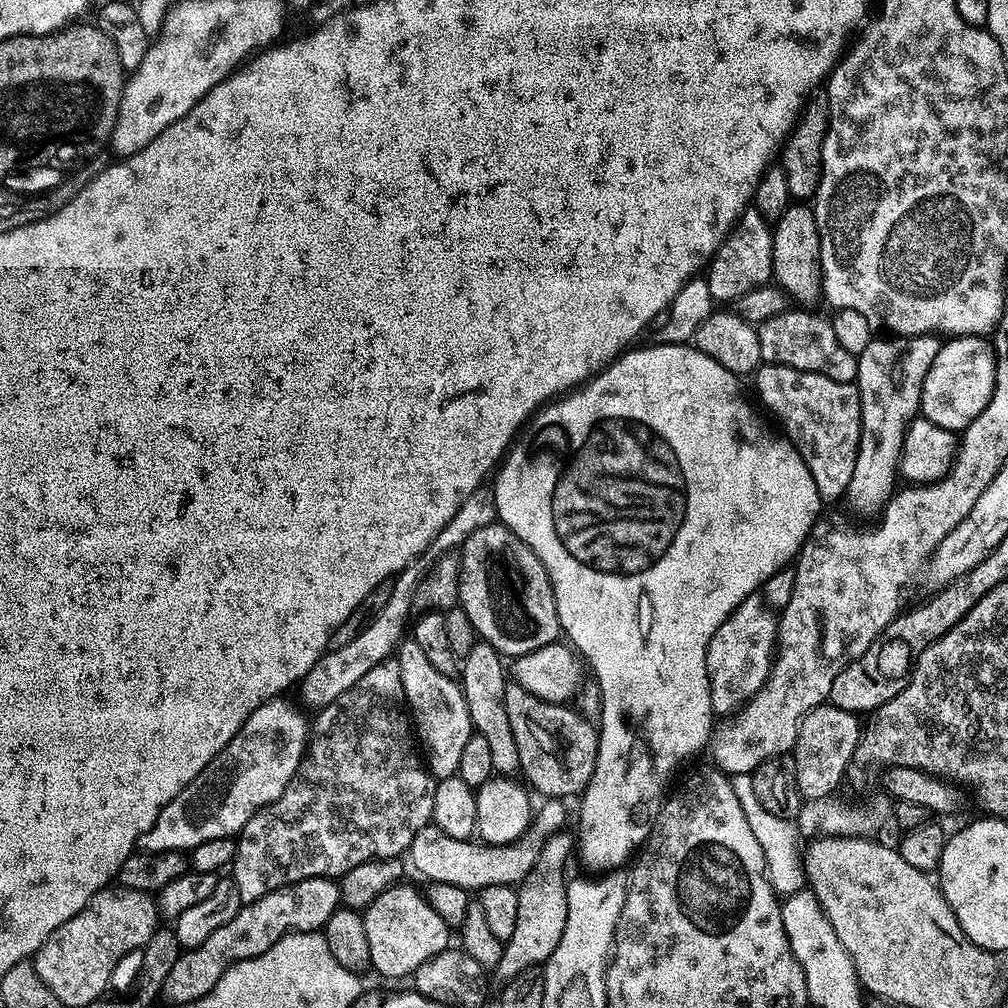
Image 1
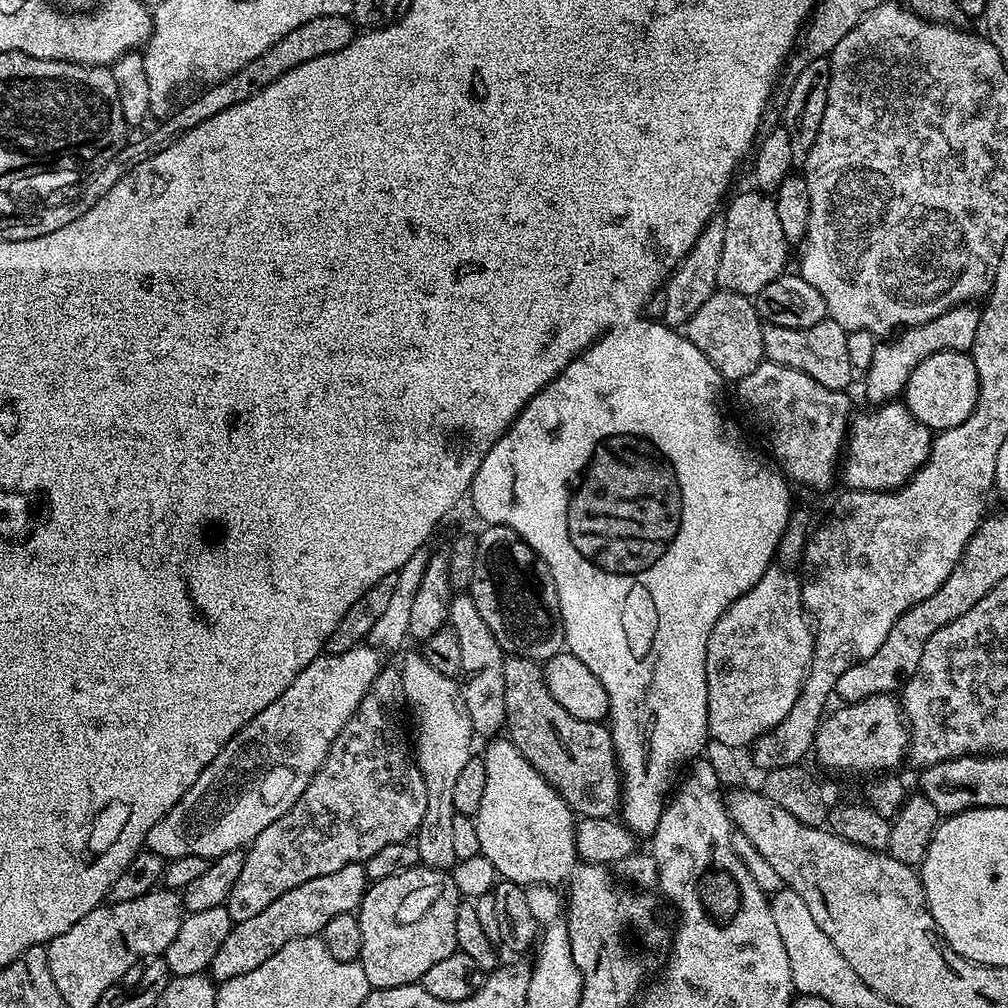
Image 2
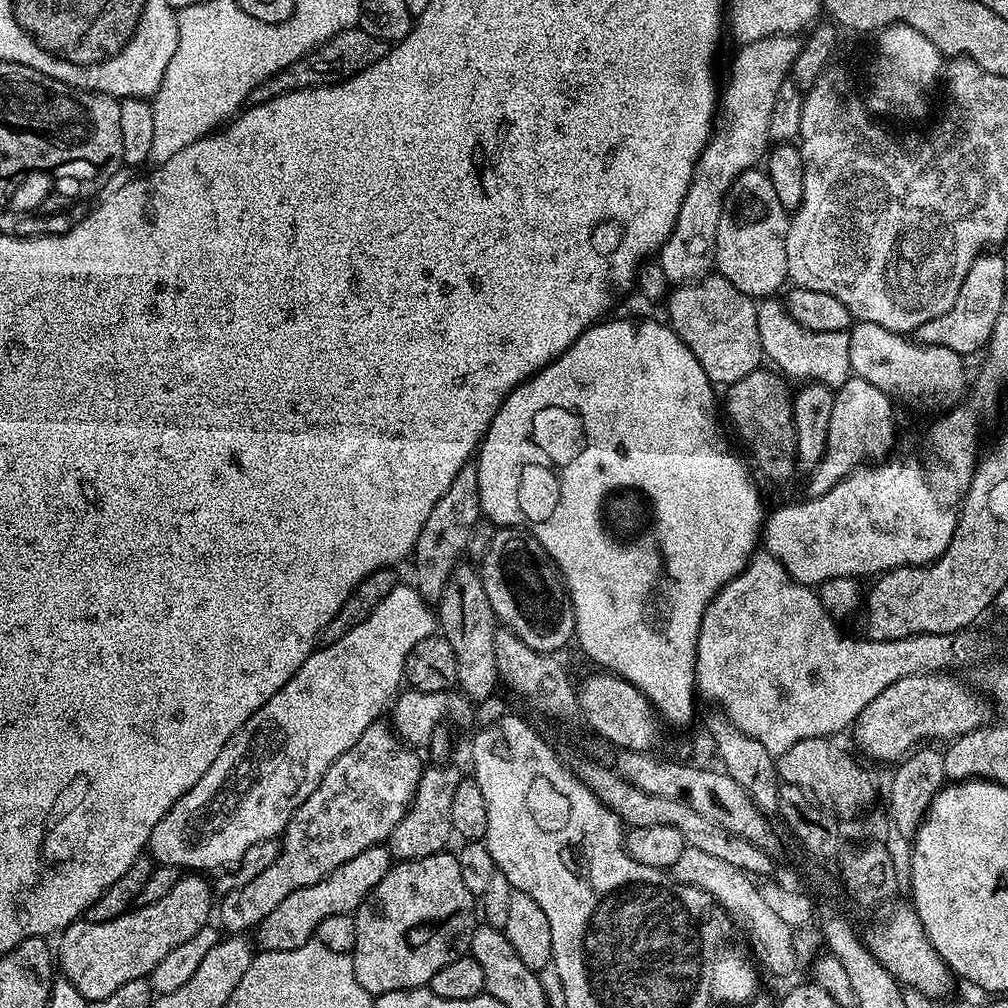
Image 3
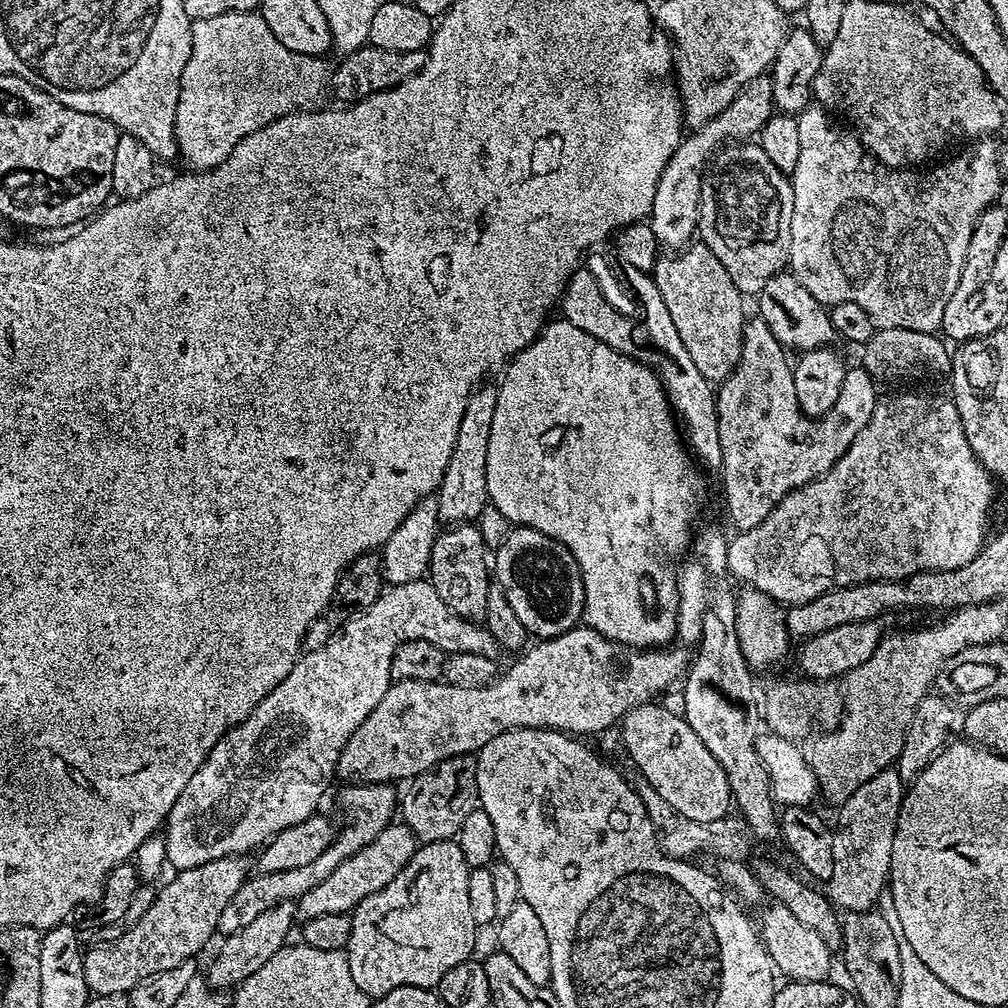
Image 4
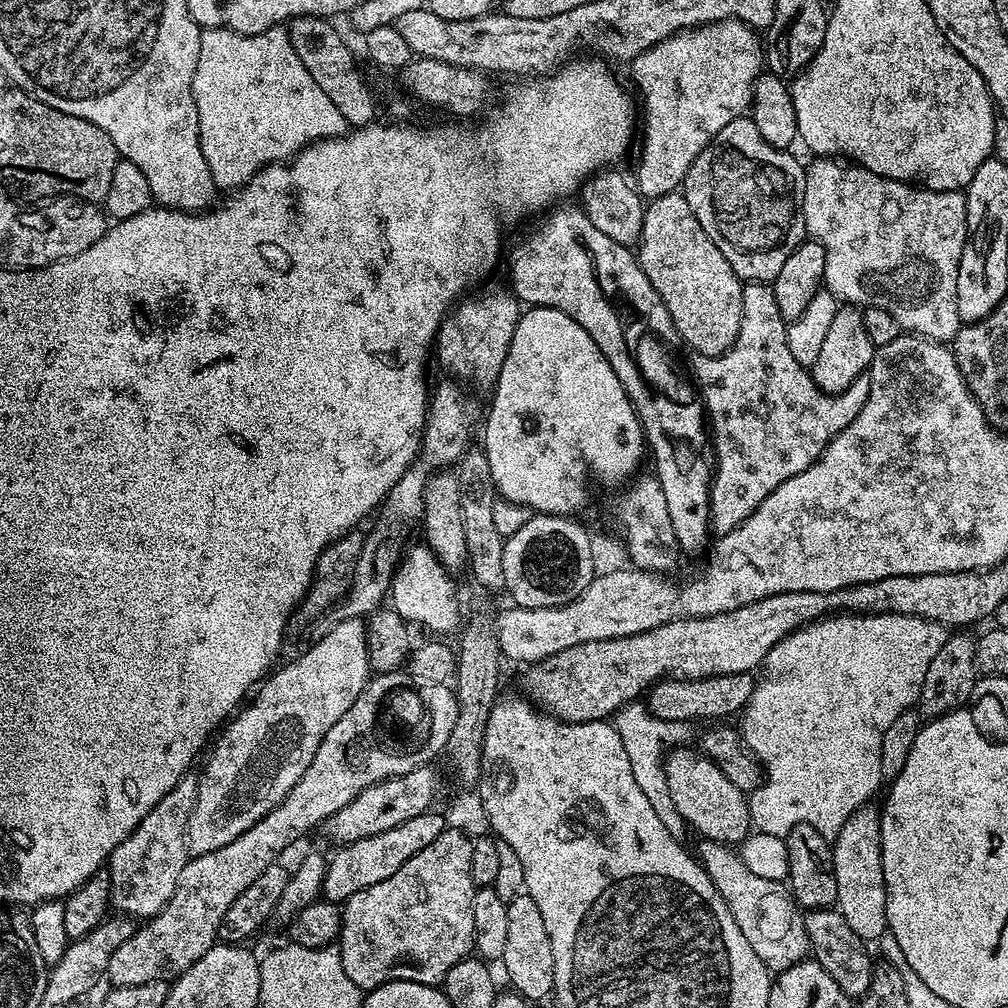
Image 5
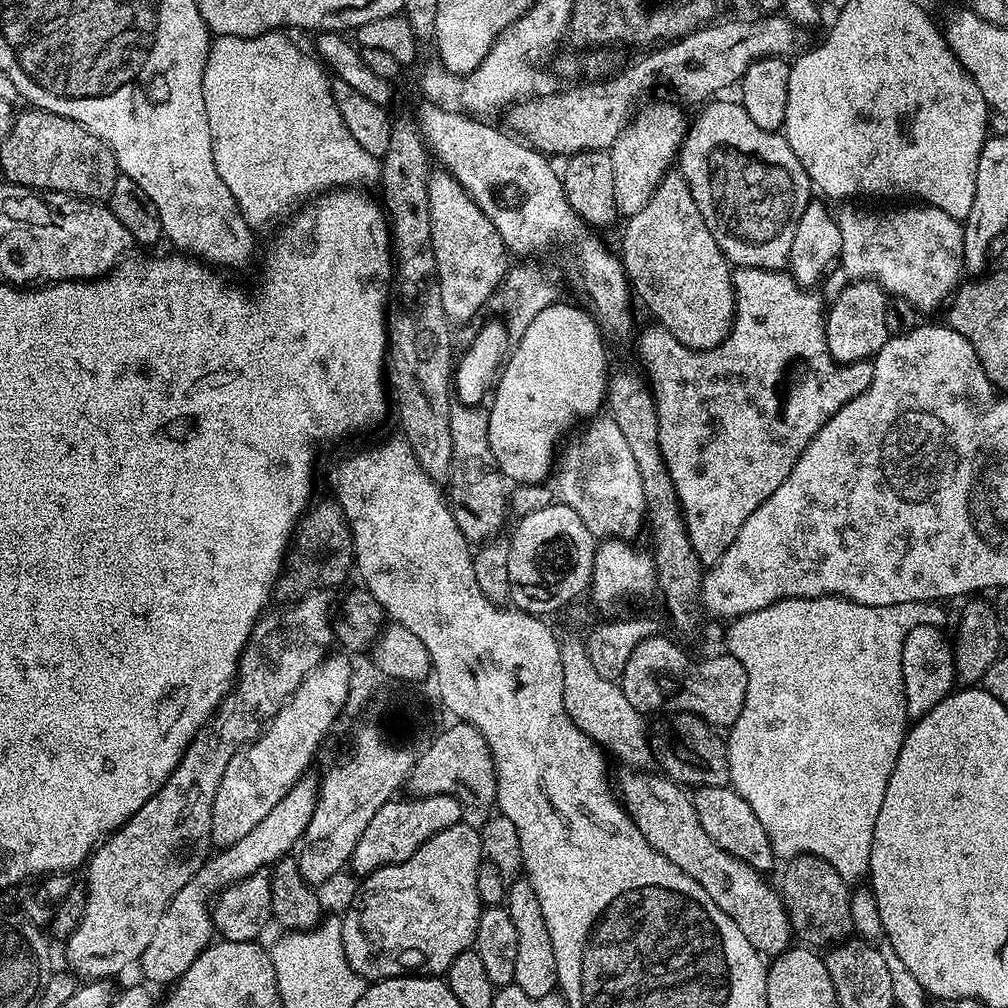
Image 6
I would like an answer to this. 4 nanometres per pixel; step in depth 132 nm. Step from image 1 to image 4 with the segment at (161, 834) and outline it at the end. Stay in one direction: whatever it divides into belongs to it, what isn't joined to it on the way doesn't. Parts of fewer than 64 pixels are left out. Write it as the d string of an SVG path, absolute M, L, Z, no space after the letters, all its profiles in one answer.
M427 579L385 587L384 591L380 593L380 597L365 612L346 621L343 628L328 641L326 646L322 646L313 652L304 652L297 660L294 670L290 670L290 674L286 674L286 678L282 678L282 682L278 682L278 686L274 686L274 690L270 690L270 694L266 694L266 698L262 698L262 702L258 702L258 706L254 706L252 713L238 726L231 728L216 743L214 750L210 750L206 762L202 762L202 766L198 766L198 774L194 774L194 778L190 778L190 782L186 782L186 790L182 790L182 794L178 794L178 802L174 802L167 821L163 825L162 835L166 842L167 863L171 867L173 864L173 869L183 870L194 866L202 866L206 862L214 862L223 856L243 857L248 854L244 852L250 851L251 848L253 850L259 849L282 830L286 830L290 826L313 816L319 809L316 807L319 806L320 799L324 796L324 787L327 786L328 779L334 776L336 772L336 764L340 761L340 751L344 749L346 742L354 734L354 730L358 730L358 726L362 726L362 722L366 722L370 710L374 710L374 706L378 706L378 702L382 702L389 684L393 683L390 674L390 662L394 658L394 650L398 650L398 646L402 646L402 642L407 640L434 642L446 654L469 652L470 654L482 654L482 658L490 658L491 660L496 660L502 652L502 649L496 645L494 638L489 634L483 623L461 620L460 617L453 614L450 606L446 606L446 602L442 602L442 598L438 598L438 590L434 590L434 586Z

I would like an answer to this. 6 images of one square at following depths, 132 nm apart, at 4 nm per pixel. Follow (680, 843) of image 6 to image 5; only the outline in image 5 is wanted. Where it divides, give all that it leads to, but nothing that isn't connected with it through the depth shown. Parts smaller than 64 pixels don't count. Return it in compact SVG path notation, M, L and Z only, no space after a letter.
M701 839L699 843L698 859L704 868L704 873L714 882L714 886L726 902L730 914L734 914L734 922L738 922L738 930L742 930L746 942L750 942L754 954L758 954L758 958L762 958L762 962L768 968L769 973L779 974L805 959L809 955L810 949L806 926L804 925L804 912L796 903L791 891L781 882L771 881L761 878L757 874L752 874L746 868L746 862L743 861L743 858L731 847L719 844L716 840Z

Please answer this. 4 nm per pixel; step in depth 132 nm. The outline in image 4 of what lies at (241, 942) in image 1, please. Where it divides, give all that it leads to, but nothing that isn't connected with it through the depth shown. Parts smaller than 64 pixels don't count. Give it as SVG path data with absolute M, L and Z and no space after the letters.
M393 822L388 827L383 828L358 854L350 854L346 862L338 862L334 874L329 874L323 882L318 882L318 886L313 886L311 890L306 890L299 900L295 901L296 914L301 921L310 918L319 918L321 914L342 914L343 912L351 913L352 909L362 902L370 894L382 890L410 862L410 858L416 852L418 841L416 835L411 832L403 822Z

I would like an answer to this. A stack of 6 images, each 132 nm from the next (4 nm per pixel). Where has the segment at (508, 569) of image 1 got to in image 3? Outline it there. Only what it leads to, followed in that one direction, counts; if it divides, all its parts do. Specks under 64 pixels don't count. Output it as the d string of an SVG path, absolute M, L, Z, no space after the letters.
M497 527L490 550L486 550L483 560L479 561L478 571L497 621L518 634L526 646L556 654L567 640L573 639L576 619L572 599L564 587L560 571L531 532L523 528Z

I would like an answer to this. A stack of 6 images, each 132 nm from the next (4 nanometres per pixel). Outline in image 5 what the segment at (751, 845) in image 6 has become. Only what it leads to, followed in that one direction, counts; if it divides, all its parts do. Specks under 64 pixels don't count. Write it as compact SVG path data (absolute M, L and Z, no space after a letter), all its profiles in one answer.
M676 746L671 749L664 757L664 769L666 770L666 786L670 786L670 798L674 798L674 806L678 810L678 814L682 814L682 818L688 823L689 829L693 833L701 832L699 835L705 840L716 840L719 844L725 846L736 846L748 836L750 832L750 821L748 819L748 802L745 793L738 790L738 786L734 786L734 782L730 782L730 778L726 778L726 774L722 774L722 770L718 770L716 763L709 756L697 750L692 746Z

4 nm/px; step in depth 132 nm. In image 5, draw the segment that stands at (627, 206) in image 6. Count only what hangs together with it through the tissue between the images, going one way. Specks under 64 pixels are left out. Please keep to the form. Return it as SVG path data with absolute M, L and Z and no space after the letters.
M719 20L700 28L683 28L632 59L632 80L636 83L635 91L642 105L642 136L644 132L640 157L636 160L634 185L645 199L653 200L677 191L683 185L690 166L694 166L694 158L706 150L718 130L722 130L722 126L730 126L730 122L741 119L749 111L752 88L766 64L765 45L761 37L759 40L756 36L759 36L757 29L740 20Z

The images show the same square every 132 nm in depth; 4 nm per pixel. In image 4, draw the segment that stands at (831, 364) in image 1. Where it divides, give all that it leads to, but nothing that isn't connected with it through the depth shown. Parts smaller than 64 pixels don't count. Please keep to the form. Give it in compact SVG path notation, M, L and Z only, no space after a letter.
M785 270L770 278L770 282L766 282L766 286L762 286L758 293L758 300L759 319L764 320L766 326L770 326L770 334L774 334L774 338L785 350L797 348L797 353L803 354L837 343L838 335L831 324L829 309L820 304L818 298L810 294L810 290L806 290L806 286L802 286L802 282L798 282L798 278L791 271Z

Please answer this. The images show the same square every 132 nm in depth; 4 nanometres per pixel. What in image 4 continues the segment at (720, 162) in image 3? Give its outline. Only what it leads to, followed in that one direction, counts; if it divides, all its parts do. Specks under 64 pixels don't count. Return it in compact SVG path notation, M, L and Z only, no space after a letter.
M767 75L759 76L749 82L744 89L710 122L691 131L681 139L674 150L670 162L666 162L666 170L662 170L662 178L658 178L655 188L654 202L648 215L648 223L656 236L659 245L666 250L676 252L691 243L699 227L701 186L704 174L712 157L721 148L733 143L744 142L755 137L762 126L774 114L772 102L772 82Z

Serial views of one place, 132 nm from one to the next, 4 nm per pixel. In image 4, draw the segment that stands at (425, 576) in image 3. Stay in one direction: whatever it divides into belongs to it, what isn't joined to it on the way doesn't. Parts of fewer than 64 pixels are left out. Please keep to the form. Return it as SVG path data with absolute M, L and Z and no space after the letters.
M492 382L477 387L466 402L462 422L458 422L458 438L454 438L454 451L446 462L446 474L435 493L438 514L445 525L475 522L489 504L486 486L486 450L490 450L490 425L494 422L494 406L498 406L497 385Z

